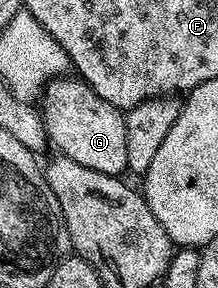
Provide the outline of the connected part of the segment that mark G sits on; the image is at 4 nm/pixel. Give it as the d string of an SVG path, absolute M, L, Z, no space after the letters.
M77 76L54 78L47 83L40 99L42 119L46 122L46 137L58 154L84 164L96 172L121 175L128 164L126 115L108 100L100 100L89 84Z

